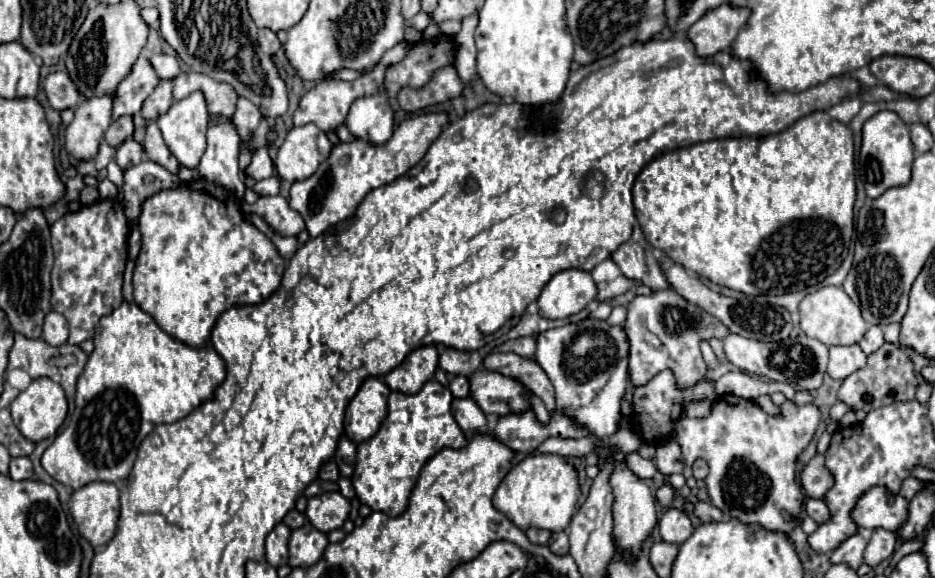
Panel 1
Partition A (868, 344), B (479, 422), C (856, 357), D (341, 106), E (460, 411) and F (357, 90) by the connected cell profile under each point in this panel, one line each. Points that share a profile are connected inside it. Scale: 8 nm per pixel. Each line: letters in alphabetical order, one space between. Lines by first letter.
A
B E
C
D F

